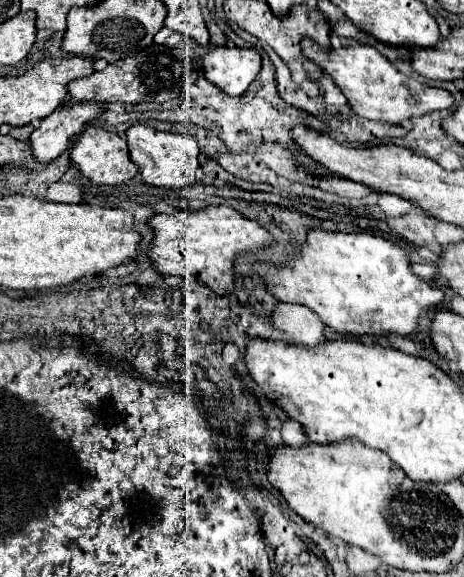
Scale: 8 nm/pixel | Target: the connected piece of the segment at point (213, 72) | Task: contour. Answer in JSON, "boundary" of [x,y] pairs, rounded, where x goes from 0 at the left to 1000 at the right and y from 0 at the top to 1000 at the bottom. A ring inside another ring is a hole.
{"boundary":[[[466,81],[435,99],[435,116],[453,144],[509,168],[534,154],[560,123],[560,92],[526,81]]]}

